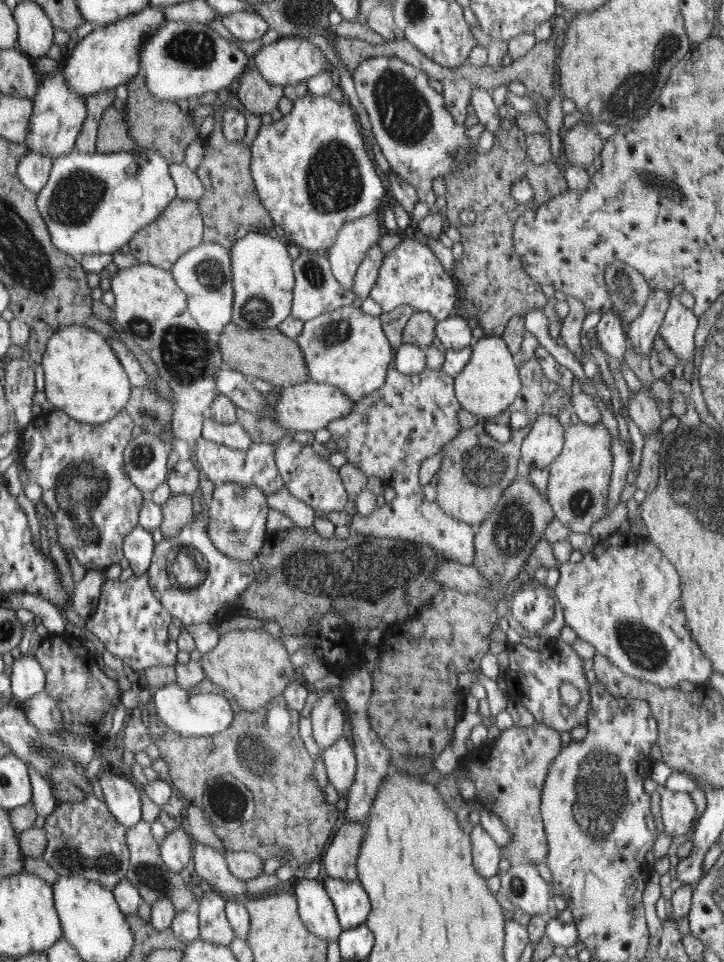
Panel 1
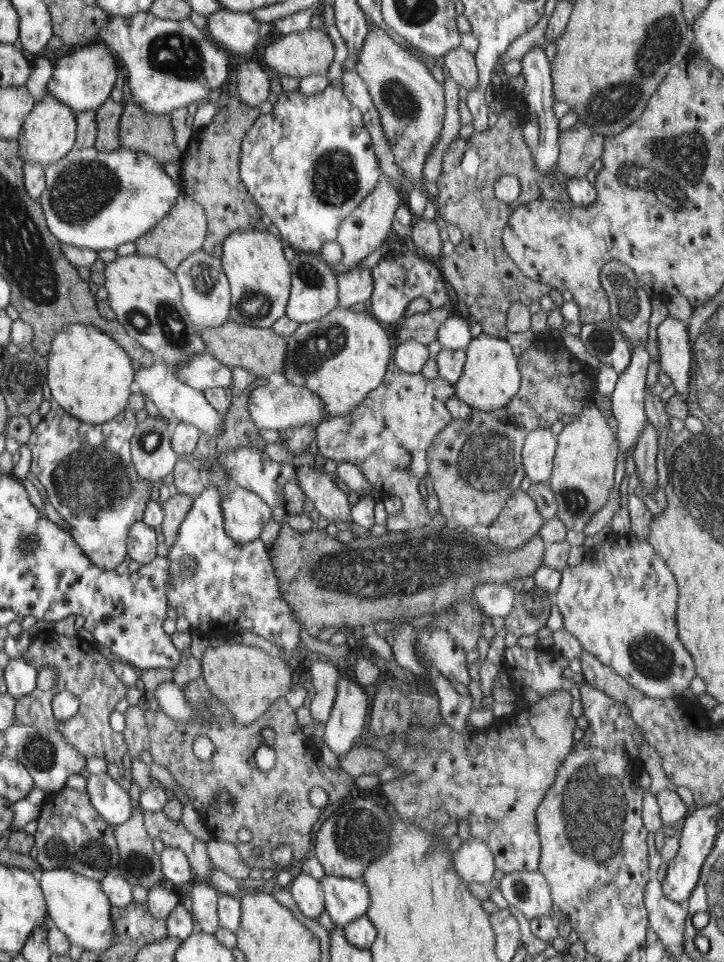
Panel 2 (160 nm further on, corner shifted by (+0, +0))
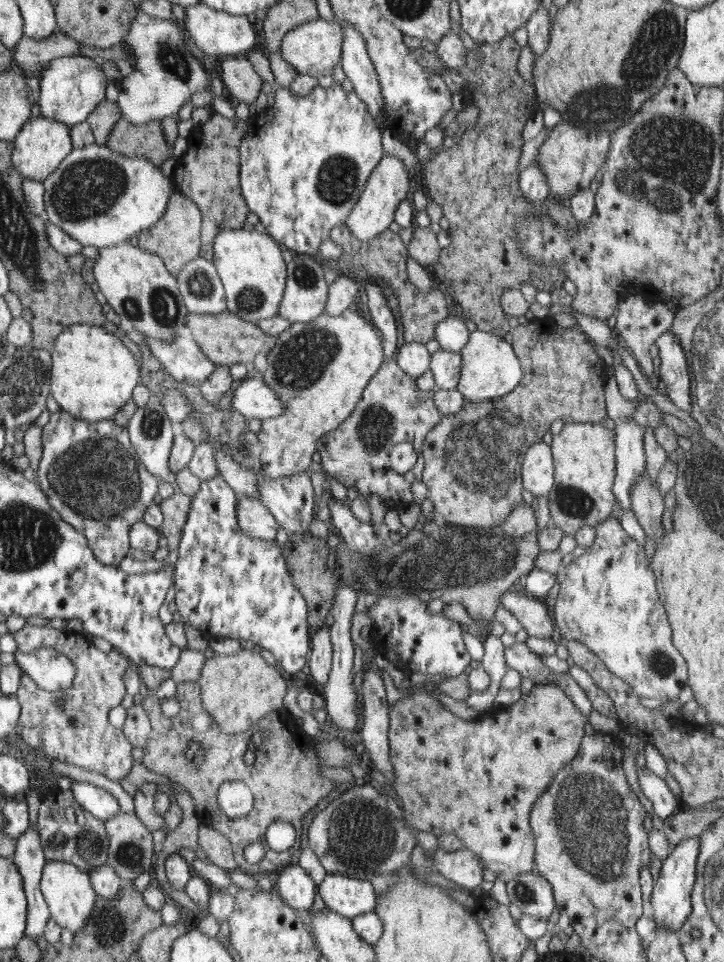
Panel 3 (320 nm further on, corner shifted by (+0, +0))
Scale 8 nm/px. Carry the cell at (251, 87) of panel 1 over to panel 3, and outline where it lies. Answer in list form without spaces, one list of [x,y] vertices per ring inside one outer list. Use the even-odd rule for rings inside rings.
[[[235,57],[221,62],[223,86],[230,92],[230,96],[239,102],[253,103],[260,94],[263,77],[255,70],[253,63],[245,57]]]

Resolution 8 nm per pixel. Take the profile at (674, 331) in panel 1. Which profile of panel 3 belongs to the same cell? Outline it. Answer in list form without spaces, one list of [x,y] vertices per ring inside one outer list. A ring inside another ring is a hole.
[[[669,330],[661,334],[656,340],[661,366],[659,376],[665,393],[678,406],[690,412],[690,374],[688,374],[688,356],[683,350],[682,343]]]

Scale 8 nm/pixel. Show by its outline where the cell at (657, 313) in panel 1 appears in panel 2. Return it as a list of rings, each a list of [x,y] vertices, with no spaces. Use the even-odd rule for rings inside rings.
[[[632,344],[630,365],[619,374],[615,389],[611,394],[612,412],[617,422],[617,437],[620,441],[622,465],[626,464],[628,452],[637,446],[640,435],[647,425],[645,409],[645,392],[647,391],[646,376],[648,376],[648,366],[651,361],[646,344]]]

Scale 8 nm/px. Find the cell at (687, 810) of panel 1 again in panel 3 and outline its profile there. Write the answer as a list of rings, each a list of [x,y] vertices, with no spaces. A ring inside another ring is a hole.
[[[648,769],[638,771],[638,782],[644,796],[652,802],[654,812],[661,819],[668,818],[676,810],[678,802],[665,780],[661,780]]]

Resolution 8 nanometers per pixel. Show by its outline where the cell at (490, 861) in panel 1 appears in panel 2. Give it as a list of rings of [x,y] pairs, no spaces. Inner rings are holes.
[[[472,836],[455,850],[454,865],[459,877],[466,882],[480,882],[487,885],[497,869],[490,847]]]

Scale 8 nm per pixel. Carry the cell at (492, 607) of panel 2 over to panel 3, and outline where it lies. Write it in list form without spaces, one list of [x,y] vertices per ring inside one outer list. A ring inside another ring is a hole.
[[[507,591],[501,596],[500,605],[517,616],[530,636],[558,638],[551,608],[546,600]]]

